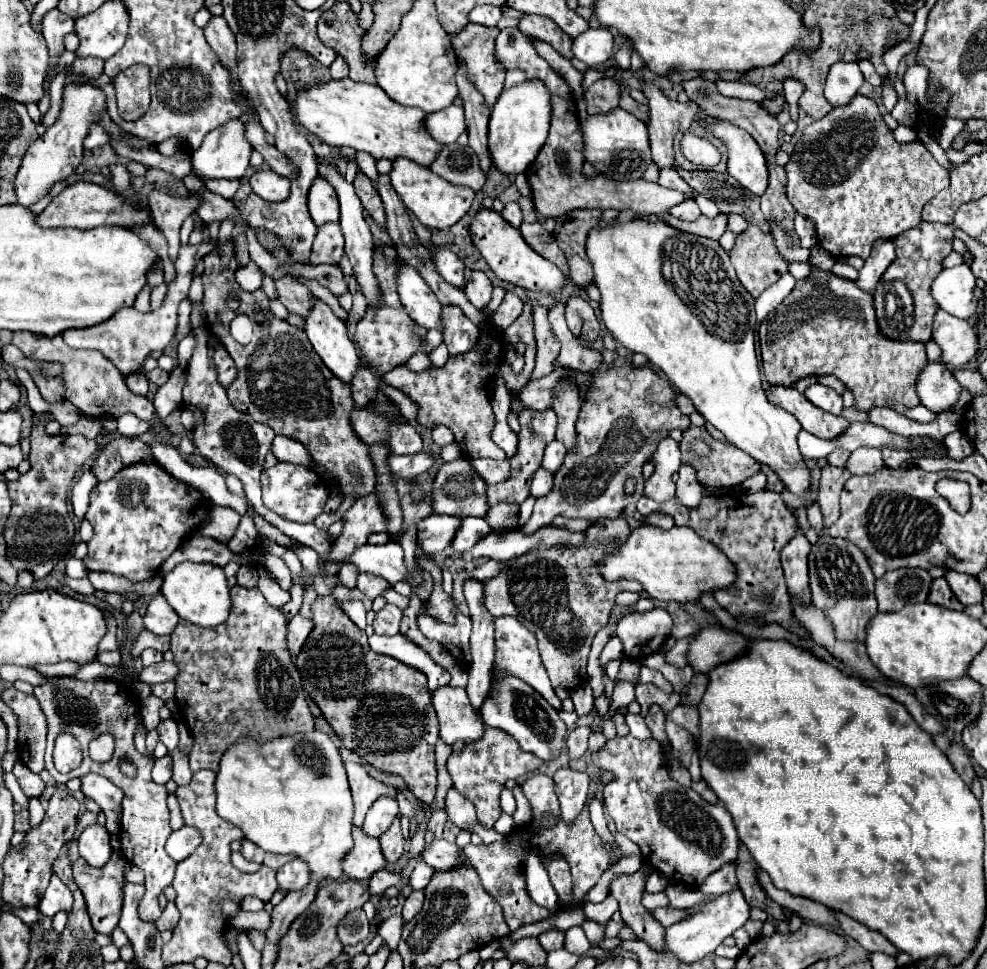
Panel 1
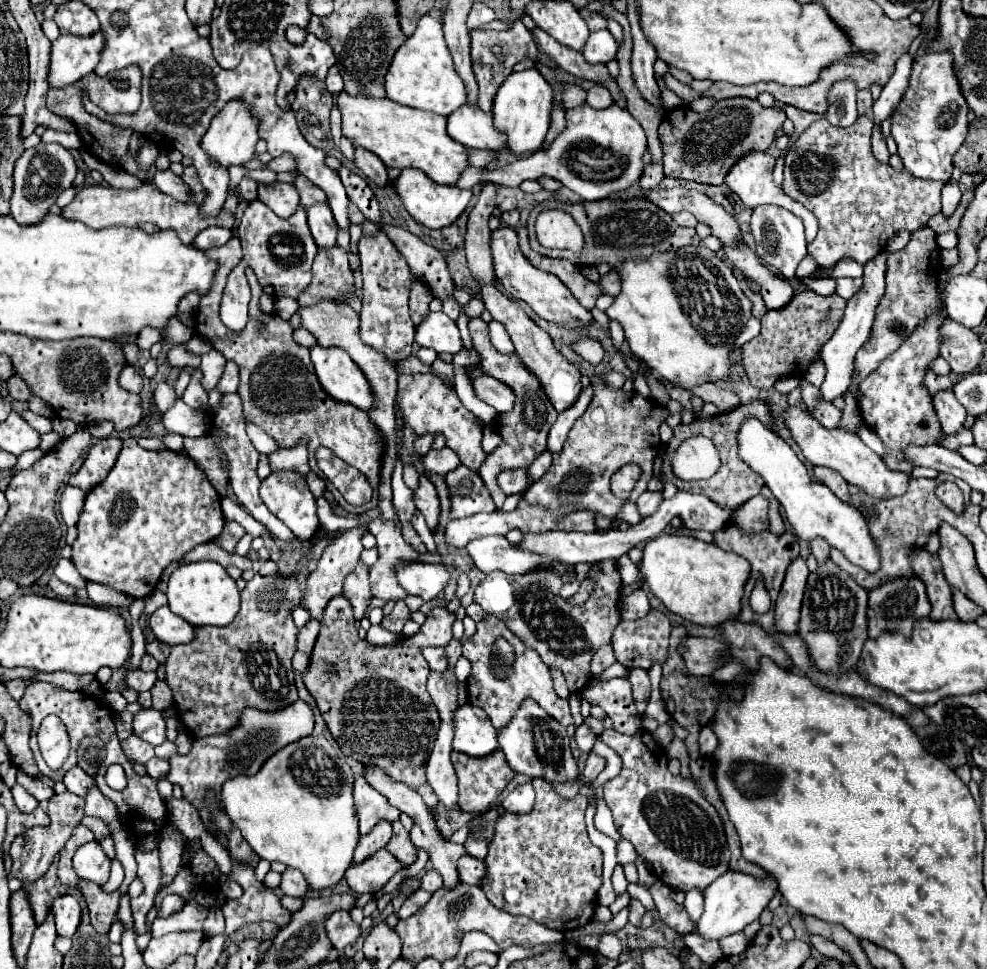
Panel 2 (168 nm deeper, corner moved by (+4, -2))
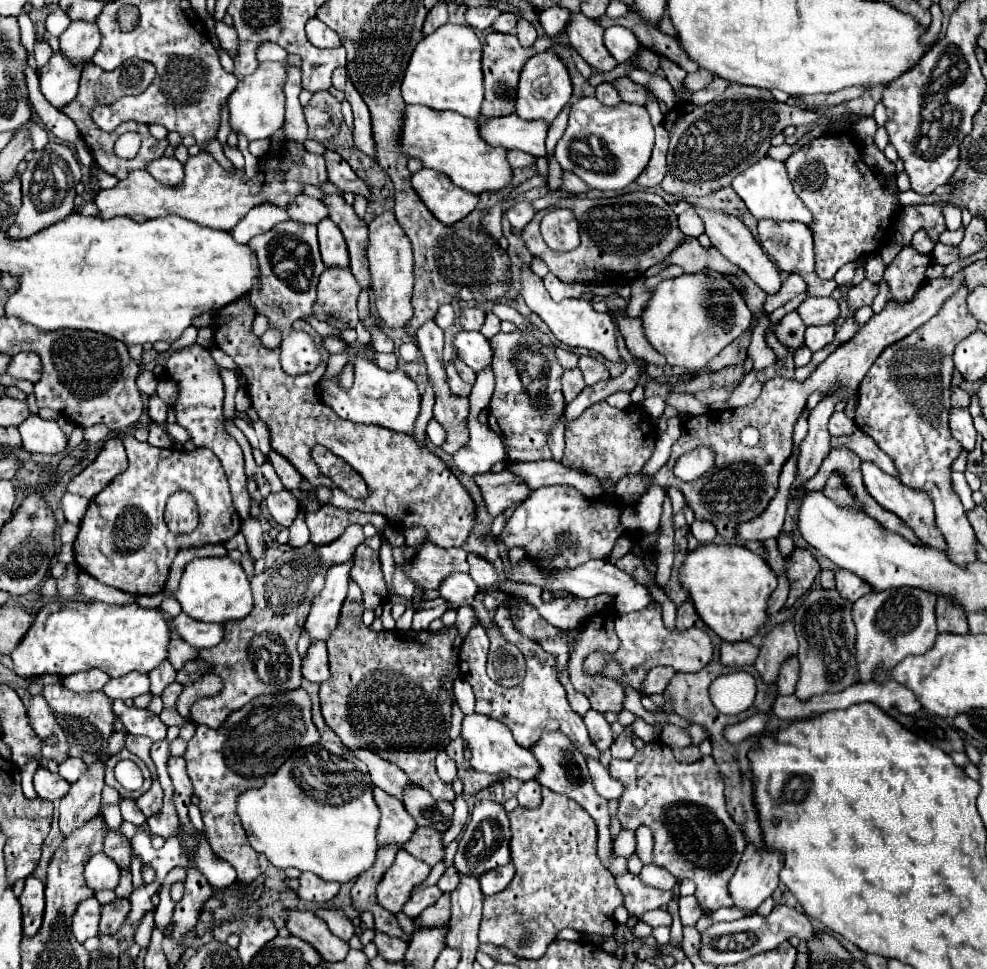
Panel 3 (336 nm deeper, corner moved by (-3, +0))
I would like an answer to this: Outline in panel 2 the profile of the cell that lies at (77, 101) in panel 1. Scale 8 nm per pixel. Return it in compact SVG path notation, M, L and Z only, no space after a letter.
M39 144L37 148L25 150L21 154L21 158L15 162L15 172L13 172L13 196L11 196L11 216L19 222L19 224L29 224L29 222L39 222L39 218L43 218L43 214L49 212L49 208L55 204L57 196L65 190L71 188L73 181L78 172L77 165L71 152L61 146L61 144Z

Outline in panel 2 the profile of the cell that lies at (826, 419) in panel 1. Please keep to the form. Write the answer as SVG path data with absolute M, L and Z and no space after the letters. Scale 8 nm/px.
M787 406L783 410L783 420L785 426L789 428L793 440L799 444L803 456L813 464L813 466L827 466L837 470L849 484L859 486L873 498L883 498L883 496L899 496L905 494L909 476L905 472L891 470L881 456L877 456L871 448L863 446L859 438L855 438L853 432L843 430L843 428L825 428L815 416L811 416L807 410L799 406Z

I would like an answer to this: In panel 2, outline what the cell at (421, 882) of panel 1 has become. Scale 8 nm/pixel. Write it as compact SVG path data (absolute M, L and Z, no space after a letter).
M427 870L427 872L421 876L419 886L421 886L423 890L427 890L427 892L435 892L435 890L439 890L439 888L443 886L441 874L437 874L435 870Z

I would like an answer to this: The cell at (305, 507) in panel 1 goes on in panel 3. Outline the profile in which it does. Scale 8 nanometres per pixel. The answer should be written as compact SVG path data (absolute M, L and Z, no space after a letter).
M286 488L278 494L270 494L266 498L266 506L270 510L270 516L284 528L290 528L298 514L298 500Z

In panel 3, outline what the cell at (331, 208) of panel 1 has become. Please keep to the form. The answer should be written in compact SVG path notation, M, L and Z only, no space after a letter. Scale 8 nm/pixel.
M330 218L322 220L322 224L318 224L318 240L320 240L320 256L322 256L322 262L328 268L330 266L346 268L350 264L346 240L344 240L340 228Z

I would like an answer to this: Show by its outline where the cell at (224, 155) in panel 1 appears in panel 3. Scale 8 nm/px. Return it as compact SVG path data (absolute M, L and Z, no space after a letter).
M262 62L258 68L238 82L236 90L228 98L230 126L236 134L244 134L248 140L270 138L284 124L284 84L286 64L284 62Z

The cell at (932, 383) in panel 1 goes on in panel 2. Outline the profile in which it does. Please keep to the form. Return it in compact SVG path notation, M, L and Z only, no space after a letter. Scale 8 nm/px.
M953 390L935 392L933 394L933 408L935 408L935 414L939 416L939 422L941 422L941 428L945 434L953 434L953 432L961 430L967 412L959 404L959 400L955 398Z

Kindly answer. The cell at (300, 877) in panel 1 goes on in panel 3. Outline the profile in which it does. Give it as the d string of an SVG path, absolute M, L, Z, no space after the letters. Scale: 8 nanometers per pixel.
M304 872L300 876L300 890L298 896L308 902L330 902L340 890L336 882L324 882L322 878L314 876L312 872Z

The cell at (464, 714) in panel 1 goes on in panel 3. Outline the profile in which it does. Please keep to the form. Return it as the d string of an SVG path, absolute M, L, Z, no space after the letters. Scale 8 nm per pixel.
M470 714L462 722L462 736L470 744L472 750L472 768L478 772L486 774L500 774L504 772L508 778L518 778L522 782L526 780L536 780L540 774L540 764L534 758L534 754L520 744L516 744L512 732L506 728L506 724L498 720L490 720L488 716L482 714Z

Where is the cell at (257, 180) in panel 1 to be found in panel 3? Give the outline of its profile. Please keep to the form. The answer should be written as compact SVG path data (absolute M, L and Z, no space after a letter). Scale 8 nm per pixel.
M306 194L298 196L298 200L294 200L294 204L290 204L286 212L292 220L304 222L304 224L318 224L320 220L328 218L328 208L320 200L310 198Z

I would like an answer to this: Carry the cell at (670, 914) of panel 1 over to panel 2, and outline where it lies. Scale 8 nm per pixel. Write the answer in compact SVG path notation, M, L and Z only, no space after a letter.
M631 900L631 904L629 904L629 922L635 924L635 926L639 926L643 914L645 914L643 904L639 900Z

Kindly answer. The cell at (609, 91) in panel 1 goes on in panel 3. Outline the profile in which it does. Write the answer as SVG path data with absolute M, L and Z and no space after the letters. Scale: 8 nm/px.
M600 84L600 86L596 86L596 98L598 98L604 106L616 106L616 104L622 102L618 90L614 88L614 84Z

